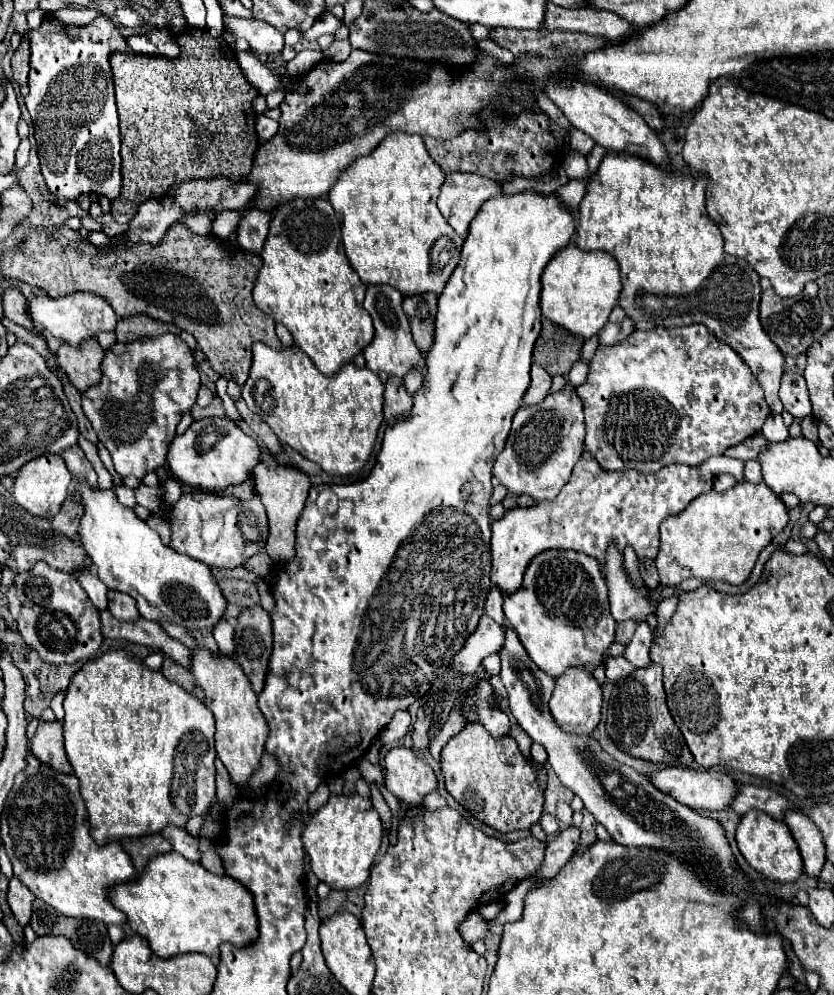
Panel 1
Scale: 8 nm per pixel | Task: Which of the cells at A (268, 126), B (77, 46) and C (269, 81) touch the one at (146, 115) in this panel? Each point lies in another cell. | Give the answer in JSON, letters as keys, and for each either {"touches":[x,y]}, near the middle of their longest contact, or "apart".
{"A":{"touches":[256,129]},"B":{"touches":[118,119]},"C":{"touches":[245,76]}}

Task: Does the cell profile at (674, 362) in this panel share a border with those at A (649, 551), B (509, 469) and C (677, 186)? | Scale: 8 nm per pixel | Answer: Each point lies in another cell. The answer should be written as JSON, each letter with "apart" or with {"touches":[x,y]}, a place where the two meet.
{"A":{"touches":[646,472]},"B":{"touches":[583,416]},"C":{"touches":[729,347]}}

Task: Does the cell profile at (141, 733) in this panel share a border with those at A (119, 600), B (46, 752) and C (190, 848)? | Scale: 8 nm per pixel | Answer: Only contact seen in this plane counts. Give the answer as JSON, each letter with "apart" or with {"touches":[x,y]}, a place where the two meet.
{"A":"apart","B":{"touches":[65,750]},"C":{"touches":[171,825]}}

